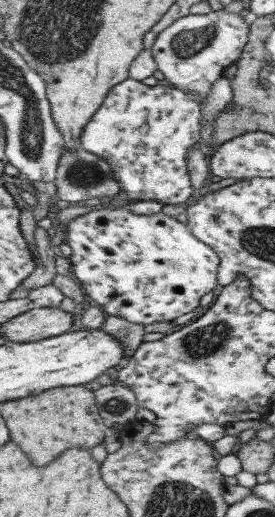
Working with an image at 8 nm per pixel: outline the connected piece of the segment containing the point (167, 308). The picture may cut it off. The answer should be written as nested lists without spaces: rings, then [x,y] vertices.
[[[102,209],[68,222],[67,245],[73,251],[70,265],[87,295],[101,305],[110,316],[126,318],[137,324],[150,325],[158,321],[174,321],[194,311],[202,297],[221,282],[218,279],[221,257],[205,245],[188,225],[162,212],[137,215],[128,209]]]

